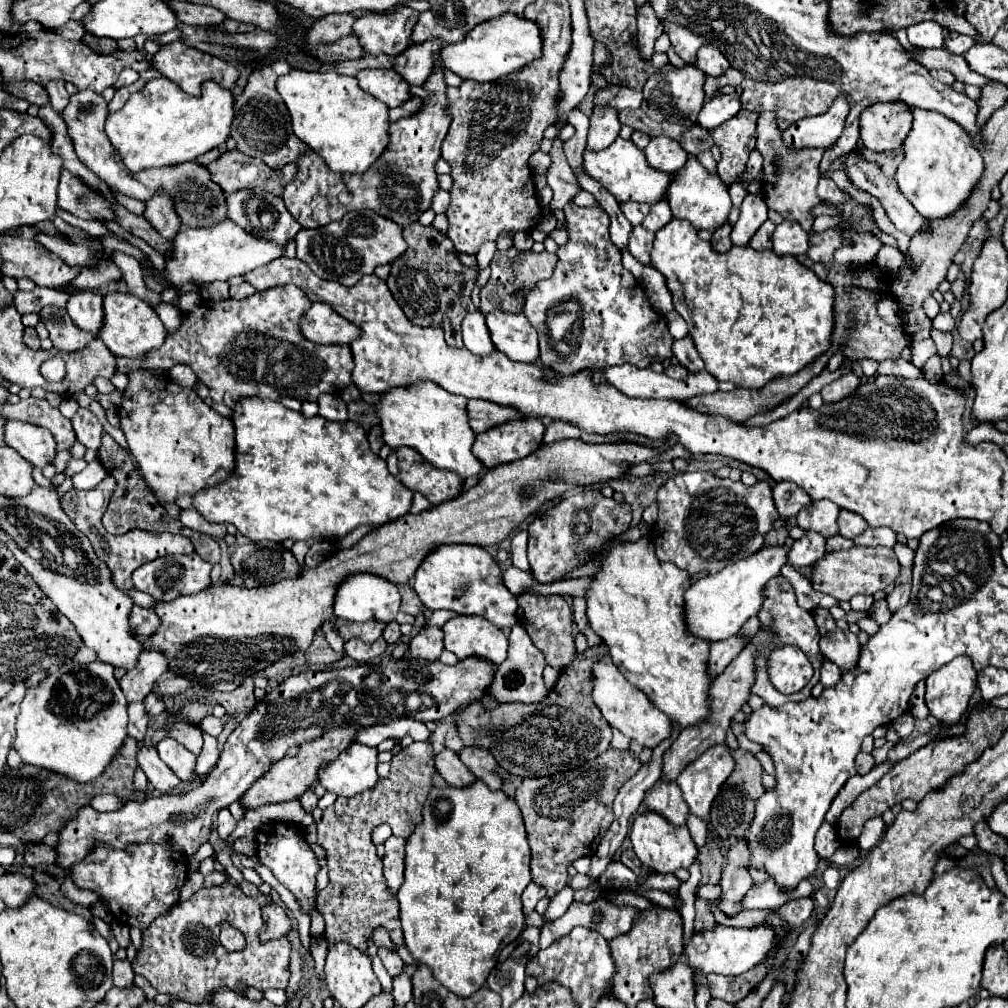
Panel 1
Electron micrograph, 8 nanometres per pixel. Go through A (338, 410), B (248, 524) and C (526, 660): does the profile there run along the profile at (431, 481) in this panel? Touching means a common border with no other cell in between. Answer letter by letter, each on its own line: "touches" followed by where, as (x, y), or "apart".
A: apart
B: touches (404, 485)
C: apart

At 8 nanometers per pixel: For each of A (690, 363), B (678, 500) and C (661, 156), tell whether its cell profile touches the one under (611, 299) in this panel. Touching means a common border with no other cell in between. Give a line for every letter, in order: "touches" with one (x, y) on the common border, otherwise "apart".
A: touches (671, 348)
B: apart
C: apart

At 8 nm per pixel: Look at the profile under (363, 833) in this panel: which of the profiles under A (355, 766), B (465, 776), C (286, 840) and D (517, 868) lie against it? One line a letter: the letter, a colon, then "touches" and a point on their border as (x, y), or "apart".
A: touches (361, 792)
B: touches (434, 763)
C: touches (315, 899)
D: touches (421, 813)

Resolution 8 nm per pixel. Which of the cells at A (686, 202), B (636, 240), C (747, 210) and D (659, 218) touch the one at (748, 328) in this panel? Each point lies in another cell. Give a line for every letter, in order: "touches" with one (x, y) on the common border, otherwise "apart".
A: touches (688, 222)
B: touches (651, 250)
C: touches (740, 245)
D: touches (663, 226)

